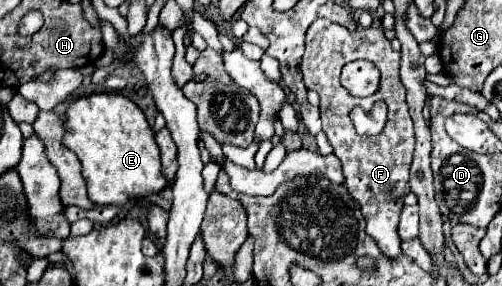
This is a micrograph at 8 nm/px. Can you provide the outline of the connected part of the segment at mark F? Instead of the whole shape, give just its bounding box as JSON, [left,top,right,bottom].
[300,19,416,259]

